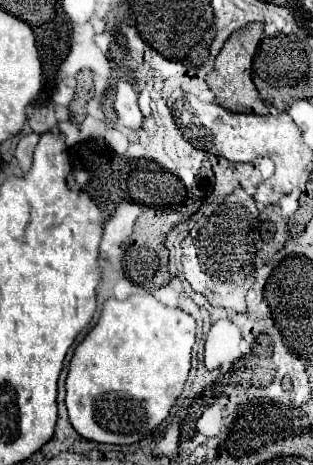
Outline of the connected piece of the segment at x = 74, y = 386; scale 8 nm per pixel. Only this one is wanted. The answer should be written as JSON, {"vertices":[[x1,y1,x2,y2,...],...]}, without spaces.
{"vertices":[[135,294,127,300,109,298,103,304,97,326,75,348,67,374,67,410,73,428,99,444,133,444,147,438,173,408,189,374,191,348,195,344,195,320,179,308,161,304,151,294]]}

